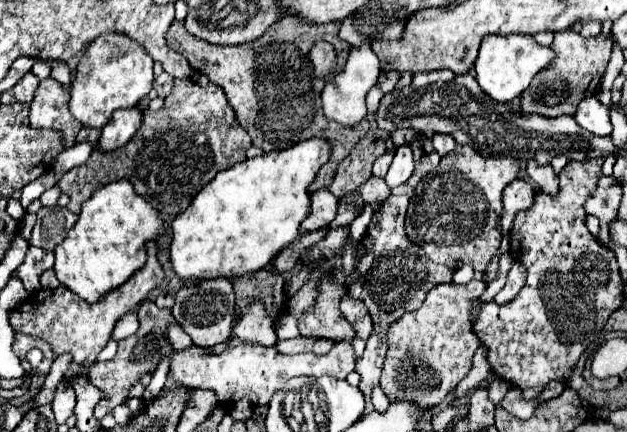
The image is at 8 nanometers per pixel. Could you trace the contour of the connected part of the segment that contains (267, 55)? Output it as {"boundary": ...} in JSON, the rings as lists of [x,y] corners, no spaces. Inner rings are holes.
{"boundary":[[[284,16],[282,20],[278,20],[278,24],[272,24],[260,38],[252,42],[240,46],[214,46],[190,36],[184,28],[184,22],[174,20],[166,32],[166,42],[172,50],[180,52],[194,70],[206,74],[210,82],[226,92],[240,126],[250,134],[252,144],[262,148],[264,152],[284,150],[296,140],[306,140],[312,136],[328,138],[336,146],[336,152],[332,152],[328,164],[320,168],[316,180],[310,186],[328,188],[338,162],[342,162],[350,154],[354,144],[368,132],[370,126],[364,118],[360,124],[348,128],[338,122],[326,120],[326,116],[322,114],[320,92],[324,80],[314,74],[308,52],[318,40],[326,40],[336,48],[336,54],[340,58],[346,58],[348,44],[338,38],[338,30],[340,22],[308,24],[302,22],[298,16]]]}

